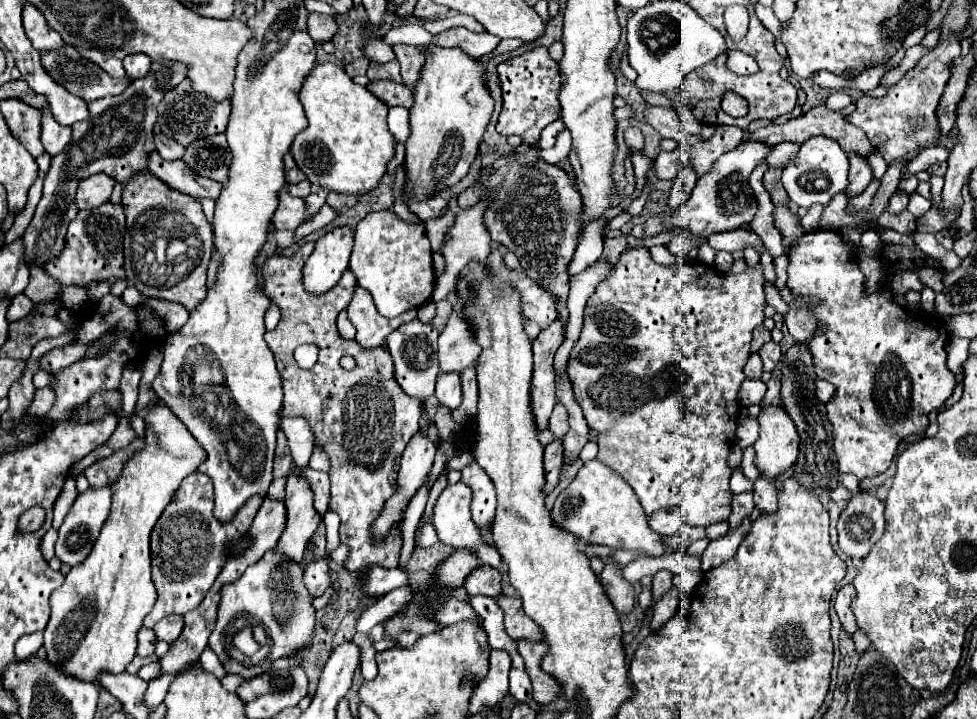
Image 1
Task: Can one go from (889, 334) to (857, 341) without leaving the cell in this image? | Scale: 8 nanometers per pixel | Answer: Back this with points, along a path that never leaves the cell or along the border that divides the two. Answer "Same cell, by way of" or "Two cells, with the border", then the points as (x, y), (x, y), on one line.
Same cell, by way of (874, 337)

